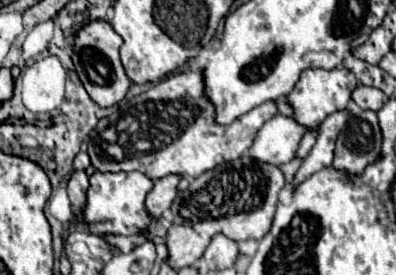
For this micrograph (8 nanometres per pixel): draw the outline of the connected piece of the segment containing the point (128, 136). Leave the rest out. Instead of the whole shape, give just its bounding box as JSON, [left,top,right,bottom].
[86,74,276,180]

